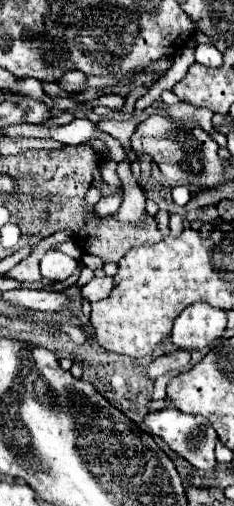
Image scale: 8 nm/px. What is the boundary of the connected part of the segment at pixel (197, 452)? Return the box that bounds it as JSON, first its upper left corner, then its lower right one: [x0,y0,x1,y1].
[144,408,218,470]

